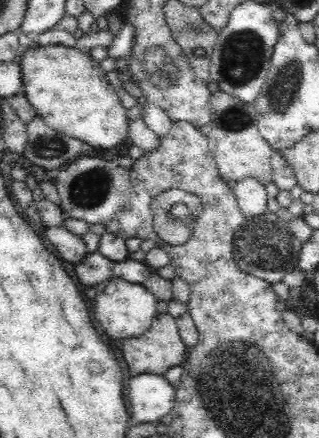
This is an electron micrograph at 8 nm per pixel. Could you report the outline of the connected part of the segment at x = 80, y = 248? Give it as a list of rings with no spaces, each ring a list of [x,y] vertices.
[[[53,226],[46,229],[45,238],[55,246],[55,250],[61,256],[61,261],[75,266],[88,256],[82,237],[69,232],[64,226]]]

